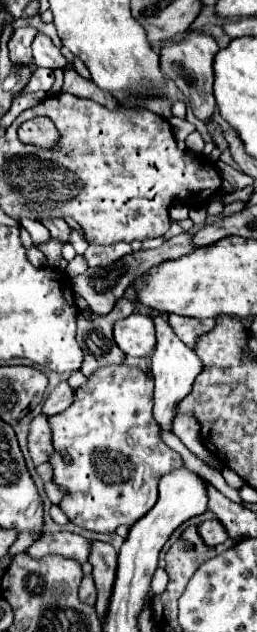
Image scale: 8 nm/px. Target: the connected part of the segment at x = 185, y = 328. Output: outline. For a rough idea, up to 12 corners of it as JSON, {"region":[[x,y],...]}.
{"region":[[169,315],[169,325],[185,345],[215,327],[215,319]]}

